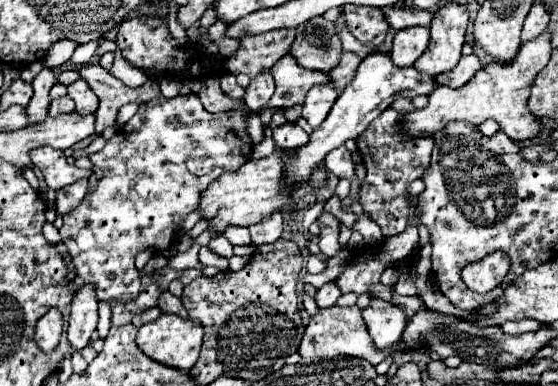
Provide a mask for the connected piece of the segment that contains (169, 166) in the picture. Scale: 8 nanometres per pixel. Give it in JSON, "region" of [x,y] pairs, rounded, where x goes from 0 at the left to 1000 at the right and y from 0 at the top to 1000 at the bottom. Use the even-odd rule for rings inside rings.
{"region":[[[353,244],[314,254],[285,249],[274,264],[253,269],[246,295],[206,342],[192,378],[159,404],[167,430],[174,430],[185,456],[174,466],[167,503],[156,503],[138,544],[127,544],[127,554],[116,554],[113,565],[113,585],[106,601],[138,694],[138,715],[131,725],[134,741],[145,746],[156,731],[167,731],[174,746],[174,772],[199,788],[210,777],[224,782],[242,772],[253,751],[249,705],[242,699],[242,663],[263,642],[274,642],[281,653],[299,648],[306,627],[314,627],[321,575],[357,534],[360,503],[371,492],[371,482],[389,466],[396,446],[428,440],[450,409],[446,383],[450,373],[439,337],[435,295],[378,295],[360,275]],[[349,383],[375,383],[378,399],[371,404],[385,420],[385,430],[364,456],[349,456],[335,435],[335,409],[349,394]]]}

